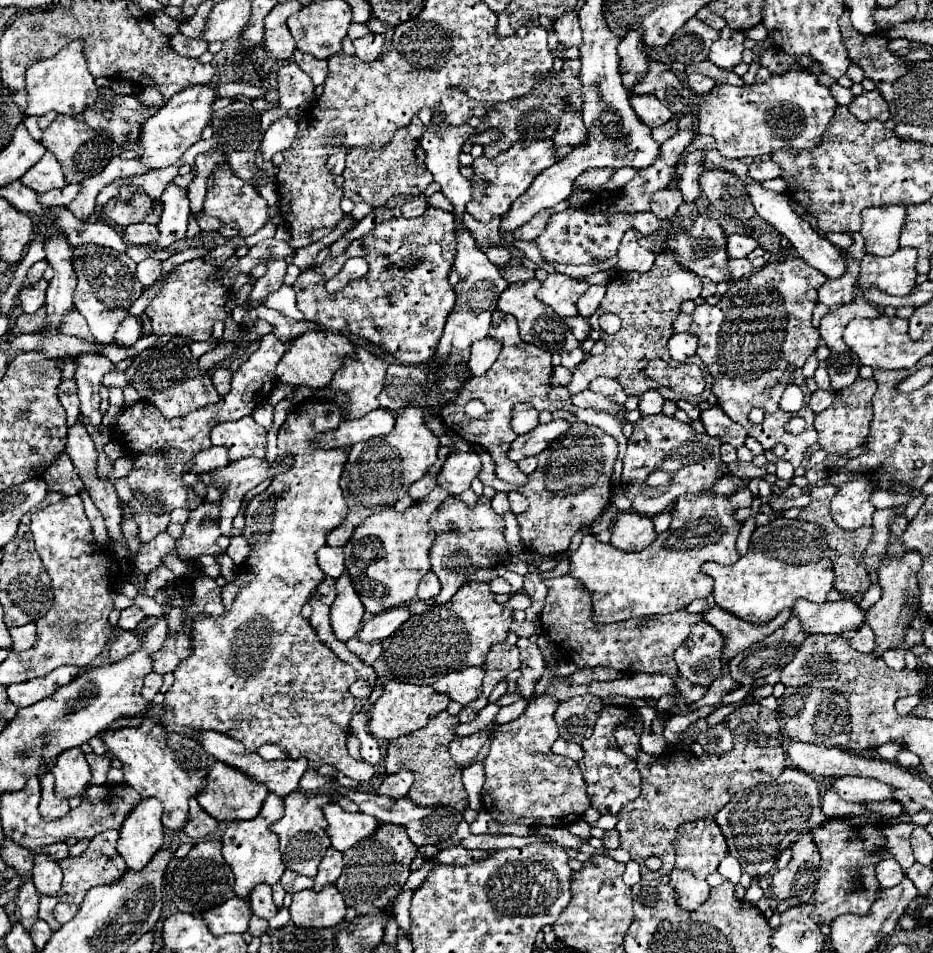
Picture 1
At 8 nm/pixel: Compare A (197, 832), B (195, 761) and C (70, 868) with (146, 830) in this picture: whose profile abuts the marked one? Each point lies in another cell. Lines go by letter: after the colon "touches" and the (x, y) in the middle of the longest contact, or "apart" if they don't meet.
A: apart
B: touches (162, 806)
C: touches (118, 851)

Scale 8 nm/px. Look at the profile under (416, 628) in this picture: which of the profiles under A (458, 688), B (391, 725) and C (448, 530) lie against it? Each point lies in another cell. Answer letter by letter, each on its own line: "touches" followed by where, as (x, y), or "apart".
A: touches (455, 670)
B: touches (408, 682)
C: touches (451, 596)

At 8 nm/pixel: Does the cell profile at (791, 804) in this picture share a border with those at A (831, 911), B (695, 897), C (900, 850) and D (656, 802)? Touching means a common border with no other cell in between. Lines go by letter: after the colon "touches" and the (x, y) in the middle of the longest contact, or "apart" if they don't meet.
A: touches (819, 824)
B: touches (722, 834)
C: apart
D: touches (752, 787)

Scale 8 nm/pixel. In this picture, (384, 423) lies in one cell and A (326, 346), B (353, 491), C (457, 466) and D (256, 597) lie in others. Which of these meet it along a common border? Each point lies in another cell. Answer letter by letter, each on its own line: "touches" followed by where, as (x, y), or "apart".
A: apart
B: touches (376, 436)
C: apart
D: touches (327, 432)

